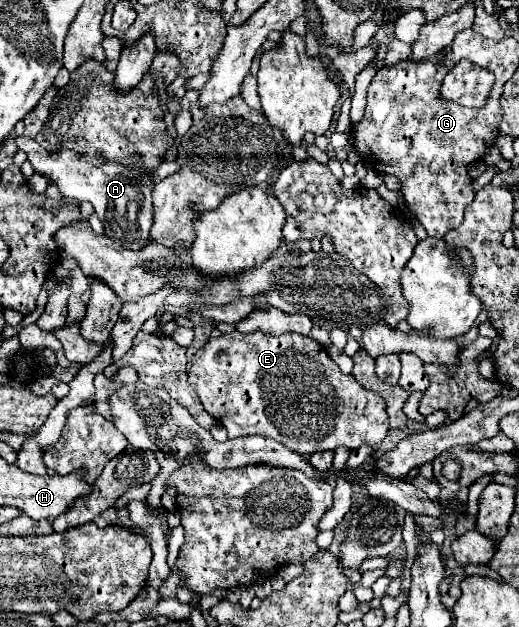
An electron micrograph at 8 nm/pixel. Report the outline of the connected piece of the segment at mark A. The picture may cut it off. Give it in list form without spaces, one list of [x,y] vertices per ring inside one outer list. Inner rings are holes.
[[[24,135],[16,137],[16,145],[28,155],[28,161],[32,163],[34,171],[50,177],[64,197],[84,199],[92,203],[96,215],[104,223],[106,235],[136,235],[134,237],[136,247],[146,247],[148,243],[152,243],[150,239],[154,213],[152,191],[156,183],[150,173],[144,173],[144,169],[140,167],[122,165],[118,161],[102,161],[94,165],[82,153],[74,153],[70,149],[46,151],[34,139],[28,139]]]

